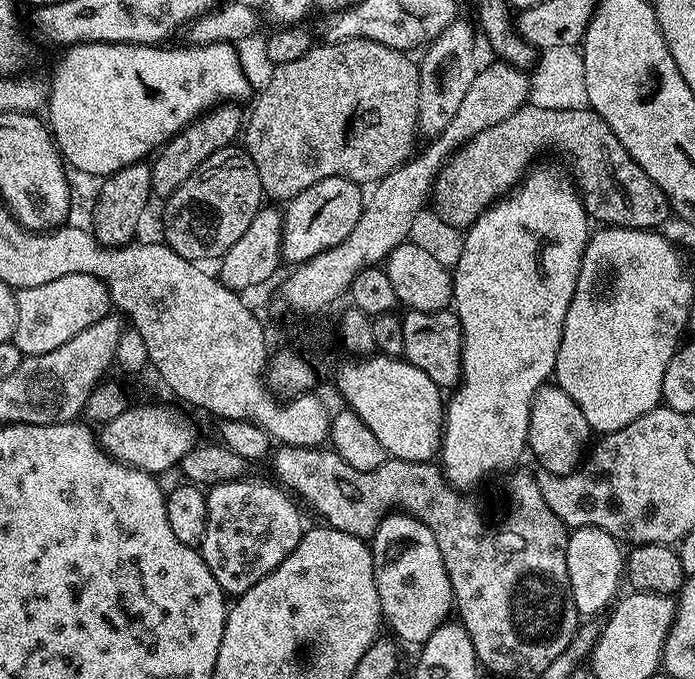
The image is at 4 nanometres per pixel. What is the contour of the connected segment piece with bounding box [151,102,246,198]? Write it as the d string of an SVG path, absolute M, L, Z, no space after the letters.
M225 102L205 112L204 115L185 126L179 134L169 138L168 143L159 149L151 161L153 197L172 196L174 190L178 190L178 186L182 186L182 182L186 182L186 178L190 178L190 174L194 174L194 170L198 170L198 166L206 162L206 158L210 158L210 154L229 147L235 141L232 139L235 136L237 139L241 135L245 127L246 116L244 112L242 114L236 108L239 107L235 103Z

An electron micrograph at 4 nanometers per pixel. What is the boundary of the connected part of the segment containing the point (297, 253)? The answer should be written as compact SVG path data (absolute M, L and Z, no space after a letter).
M341 176L322 178L322 182L314 182L314 186L306 186L292 200L287 201L284 213L284 237L282 238L281 257L289 260L289 265L299 266L305 260L314 258L342 242L354 226L358 226L358 218L362 218L366 192L359 184Z

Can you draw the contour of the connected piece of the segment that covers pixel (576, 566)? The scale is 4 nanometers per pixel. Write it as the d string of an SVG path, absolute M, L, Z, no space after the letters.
M586 526L569 531L566 570L570 574L574 602L581 617L596 618L592 616L598 615L599 612L607 613L613 607L621 591L620 580L622 584L626 576L626 556L623 551L620 553L620 548L622 548L621 541L616 540L606 530Z

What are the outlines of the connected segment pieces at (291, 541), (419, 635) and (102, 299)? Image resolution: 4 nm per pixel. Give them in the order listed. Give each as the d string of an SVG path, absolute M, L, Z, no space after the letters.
M252 479L222 482L206 492L206 530L200 539L198 551L206 566L210 566L210 574L214 574L218 586L232 598L246 594L250 586L258 586L266 574L274 571L296 549L306 531L306 524L300 521L300 512L296 509L297 501L279 483L271 479Z
M393 510L384 516L370 538L374 582L378 586L380 610L383 619L393 628L395 639L422 646L434 634L439 624L454 612L452 583L438 550L438 538L418 518L409 512Z
M66 274L66 278L57 278L55 282L45 282L42 286L30 286L16 292L18 322L14 342L25 356L50 354L58 350L74 334L82 334L94 322L113 311L114 305L108 287L90 274Z

